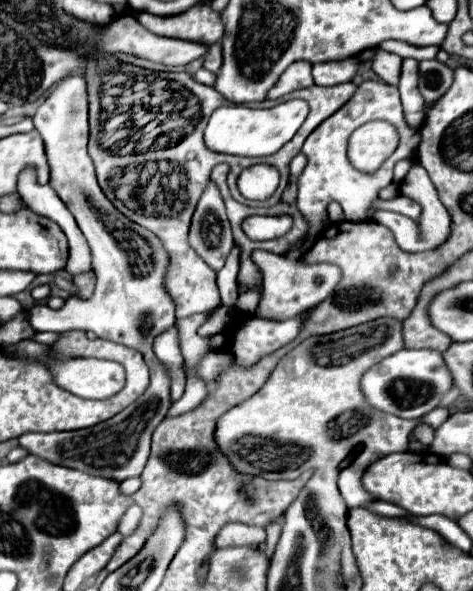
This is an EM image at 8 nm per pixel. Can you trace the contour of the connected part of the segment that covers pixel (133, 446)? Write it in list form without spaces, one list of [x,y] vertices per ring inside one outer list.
[[[151,358],[147,366],[155,370],[155,374],[151,374],[149,388],[131,406],[115,414],[111,420],[105,420],[91,428],[75,430],[75,432],[49,432],[49,434],[29,432],[19,438],[19,444],[33,456],[39,456],[51,464],[81,470],[91,476],[101,476],[101,478],[115,480],[115,482],[123,482],[127,478],[141,476],[147,464],[147,458],[149,458],[151,434],[157,428],[157,424],[165,418],[167,410],[171,408],[167,372],[163,370],[157,358]]]

